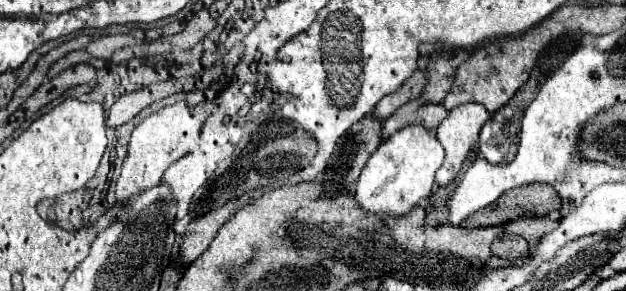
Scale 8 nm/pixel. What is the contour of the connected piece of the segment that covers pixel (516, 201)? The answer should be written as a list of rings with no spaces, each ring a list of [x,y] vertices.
[[[526,184],[506,192],[492,204],[490,208],[482,208],[480,212],[468,216],[462,226],[478,228],[478,226],[500,226],[508,220],[520,216],[546,216],[550,210],[560,208],[560,198],[556,190],[548,184]]]

